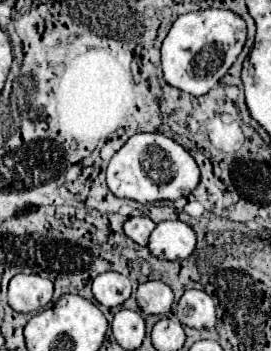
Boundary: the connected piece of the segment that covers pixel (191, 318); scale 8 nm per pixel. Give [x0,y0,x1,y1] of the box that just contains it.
[177,290,215,328]

